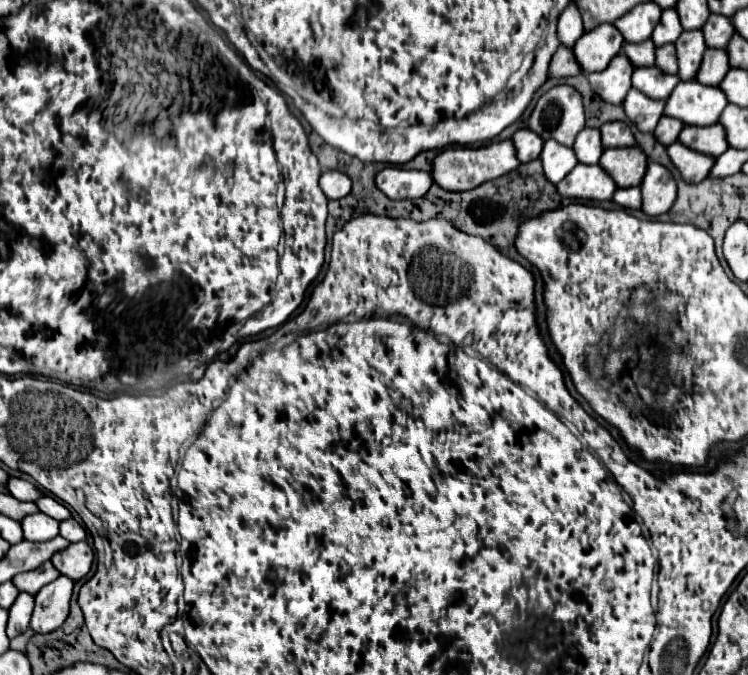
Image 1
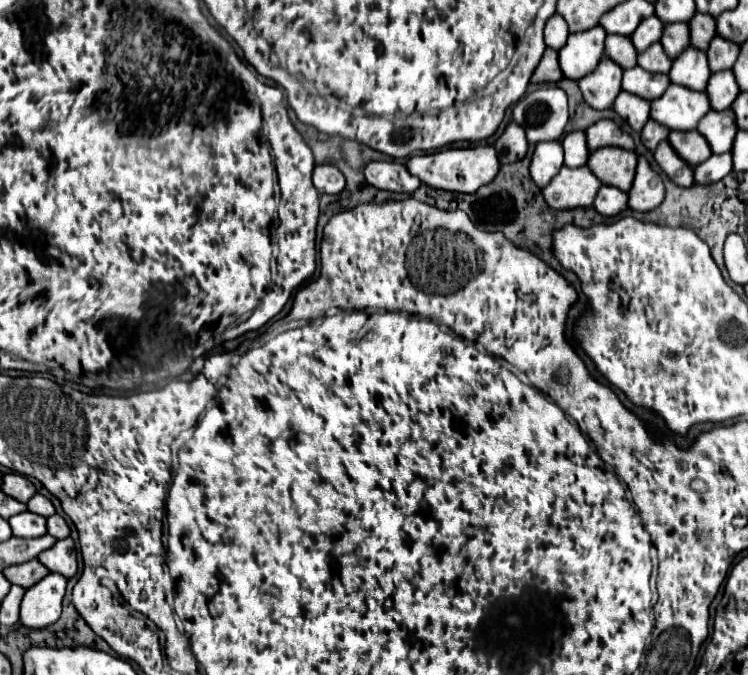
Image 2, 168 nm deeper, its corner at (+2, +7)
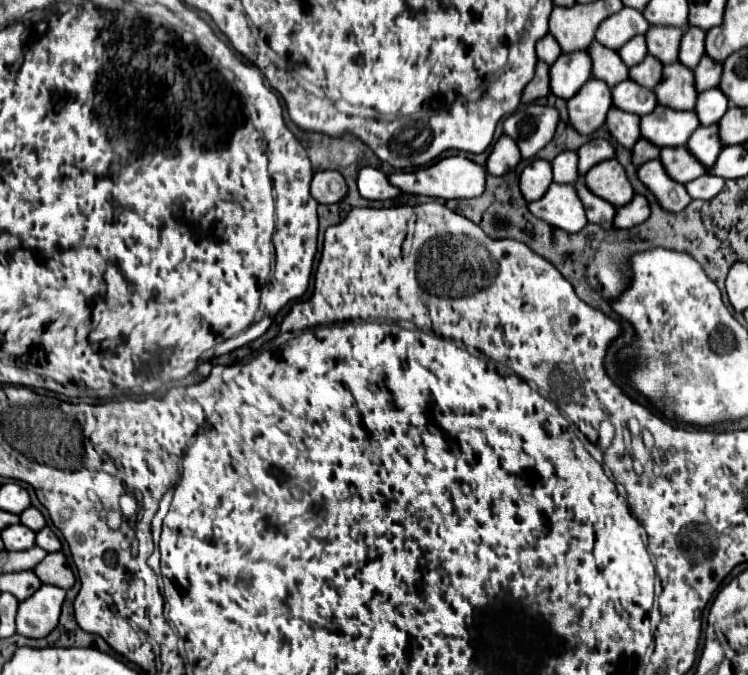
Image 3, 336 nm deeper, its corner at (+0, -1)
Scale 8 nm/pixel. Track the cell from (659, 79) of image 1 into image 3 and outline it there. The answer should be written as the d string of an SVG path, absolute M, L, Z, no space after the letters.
M630 79L612 87L612 105L616 109L634 113L634 115L648 115L656 107L654 93L638 83L630 83Z

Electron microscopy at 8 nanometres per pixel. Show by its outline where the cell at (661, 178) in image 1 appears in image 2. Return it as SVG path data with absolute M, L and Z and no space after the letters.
M640 155L634 185L628 191L628 207L634 211L652 211L660 205L660 201L664 201L664 195L664 181L652 169L648 159Z

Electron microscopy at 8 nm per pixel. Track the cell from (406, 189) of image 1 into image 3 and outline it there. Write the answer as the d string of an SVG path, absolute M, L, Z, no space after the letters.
M362 167L358 171L358 193L364 199L372 201L384 201L384 199L394 199L400 195L400 191L388 183L386 175L374 167Z

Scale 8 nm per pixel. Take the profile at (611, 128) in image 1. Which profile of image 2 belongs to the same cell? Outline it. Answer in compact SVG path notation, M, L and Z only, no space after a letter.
M602 119L602 121L594 123L592 127L588 127L586 139L588 139L590 151L596 151L600 147L608 147L608 145L634 151L634 139L630 137L630 133L622 131L620 125L612 119Z

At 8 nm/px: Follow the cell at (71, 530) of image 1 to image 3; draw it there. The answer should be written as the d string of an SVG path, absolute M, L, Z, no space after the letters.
M44 527L42 531L36 533L36 545L42 547L44 551L48 551L48 553L60 551L60 541L58 541L58 537L48 527Z

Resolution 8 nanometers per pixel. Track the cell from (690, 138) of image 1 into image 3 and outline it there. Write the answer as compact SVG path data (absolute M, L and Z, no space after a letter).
M664 147L660 151L660 161L666 167L666 173L682 185L706 173L702 163L698 163L690 151L686 151L686 147Z

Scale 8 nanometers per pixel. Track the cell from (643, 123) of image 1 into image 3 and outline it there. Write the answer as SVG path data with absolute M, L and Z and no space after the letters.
M612 107L606 117L608 133L626 149L632 149L634 143L640 139L638 123L640 123L640 117L636 117L634 113L620 111L616 107Z

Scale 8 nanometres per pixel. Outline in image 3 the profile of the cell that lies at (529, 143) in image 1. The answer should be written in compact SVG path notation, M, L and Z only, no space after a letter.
M502 135L496 141L496 145L494 145L494 149L492 149L492 153L490 153L488 161L486 161L486 171L490 175L500 177L506 171L514 169L518 163L520 163L520 151L518 151L514 139Z

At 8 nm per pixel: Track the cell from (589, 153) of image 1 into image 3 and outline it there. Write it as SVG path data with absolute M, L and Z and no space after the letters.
M574 151L560 153L550 165L552 165L554 183L560 183L560 185L576 183L576 179L578 179L578 155Z

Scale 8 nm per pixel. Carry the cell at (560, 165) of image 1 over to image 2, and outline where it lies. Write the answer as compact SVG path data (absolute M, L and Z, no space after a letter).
M538 143L530 163L530 175L538 183L538 187L546 187L550 179L564 165L564 149L556 143Z

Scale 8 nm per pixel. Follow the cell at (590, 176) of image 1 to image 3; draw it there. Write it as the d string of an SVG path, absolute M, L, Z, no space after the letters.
M552 183L550 189L546 191L546 195L544 195L542 199L538 199L538 201L532 201L532 203L528 205L528 209L530 209L530 213L532 213L534 217L538 217L538 219L546 221L548 225L558 227L558 229L562 229L562 231L566 231L566 233L578 233L578 231L588 223L588 221L586 221L586 215L584 215L584 211L582 211L582 201L578 199L578 195L574 195L574 185L562 187L562 185L558 185L558 183Z

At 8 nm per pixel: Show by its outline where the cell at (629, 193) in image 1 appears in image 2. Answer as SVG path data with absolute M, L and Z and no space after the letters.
M602 185L598 195L596 195L596 203L594 209L606 217L618 215L620 211L624 211L628 207L628 195L616 187L610 185Z

